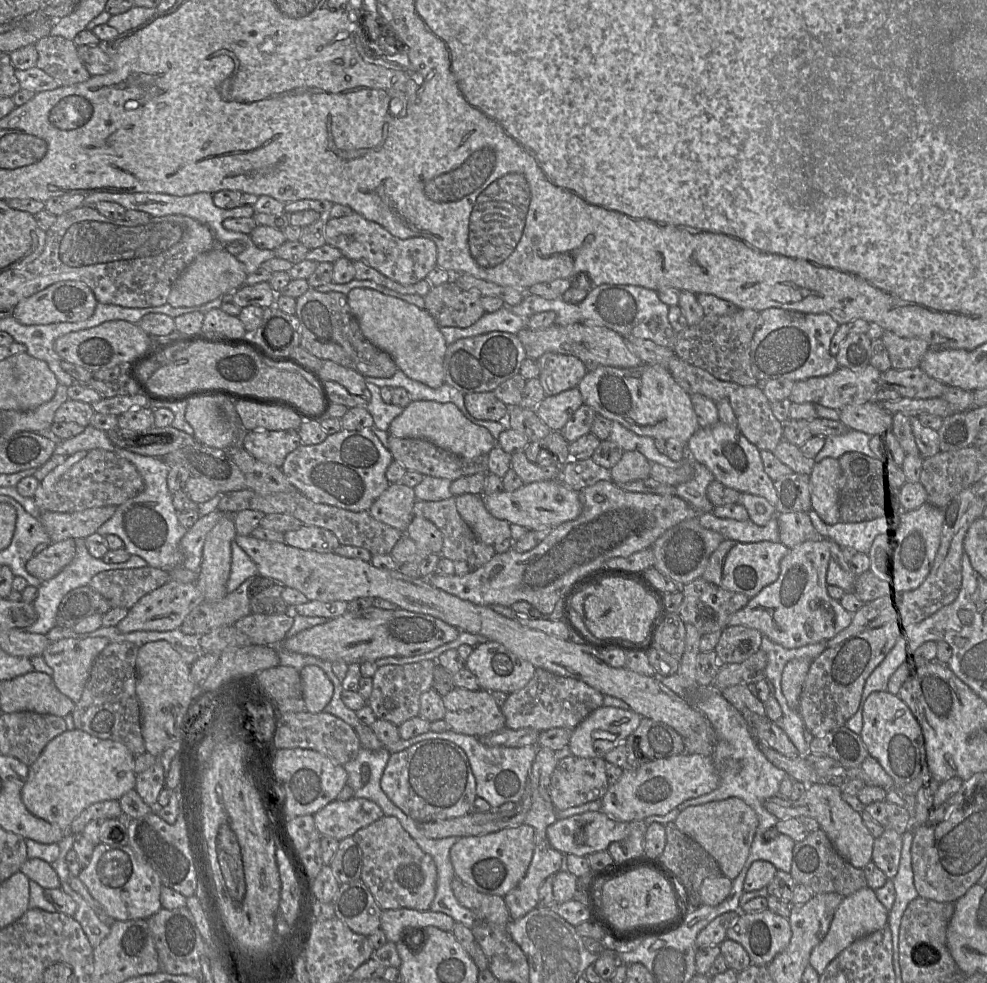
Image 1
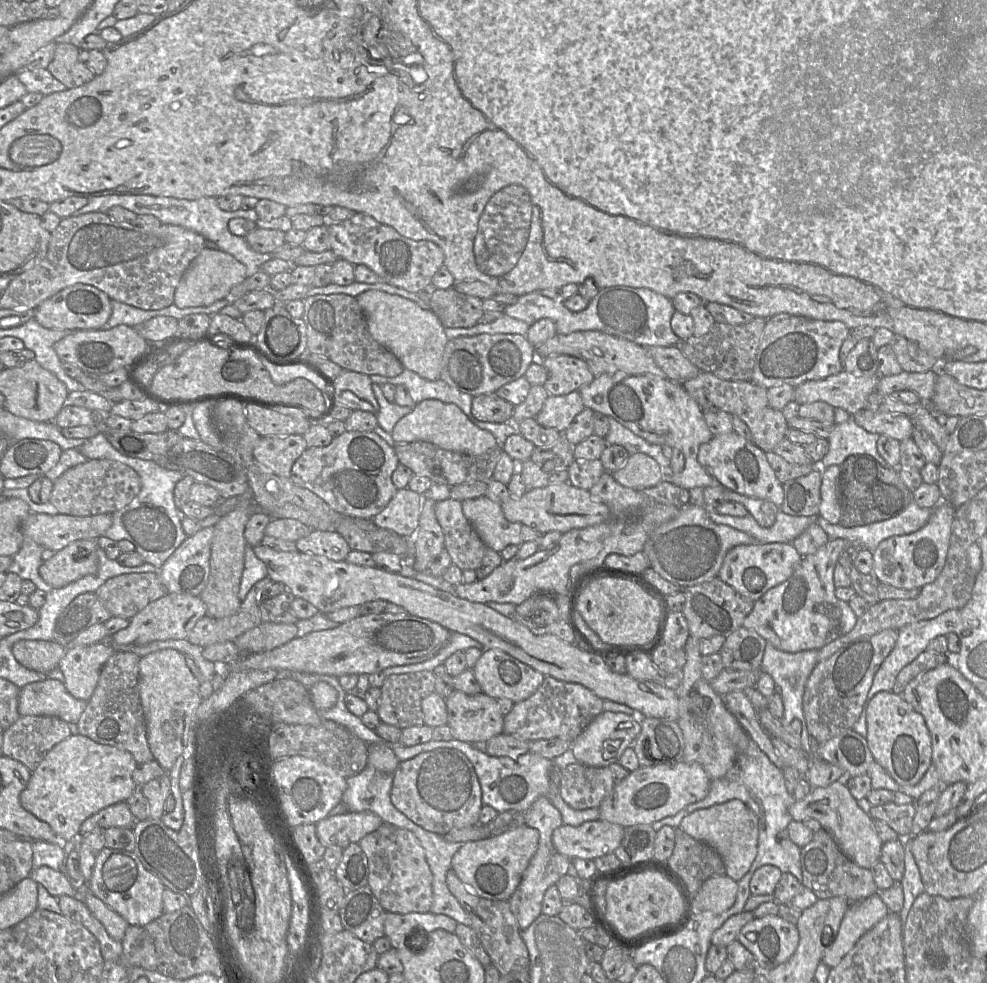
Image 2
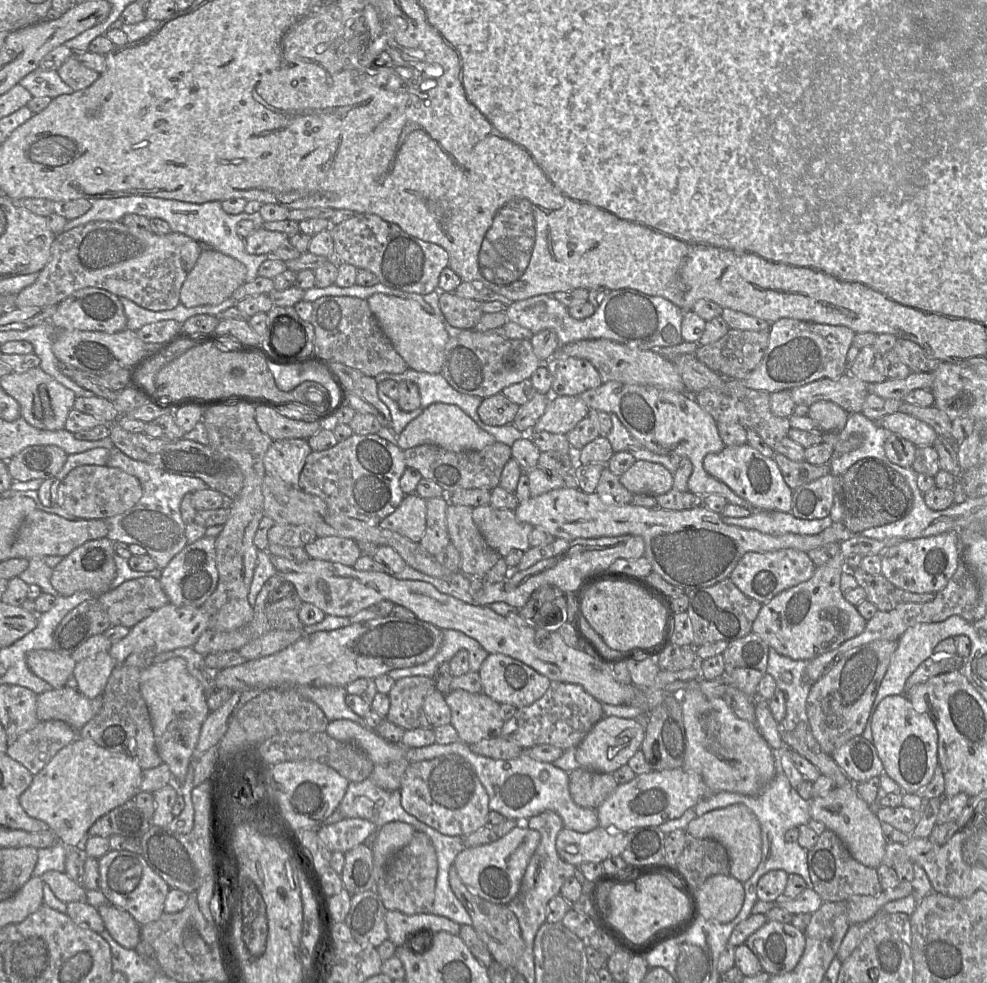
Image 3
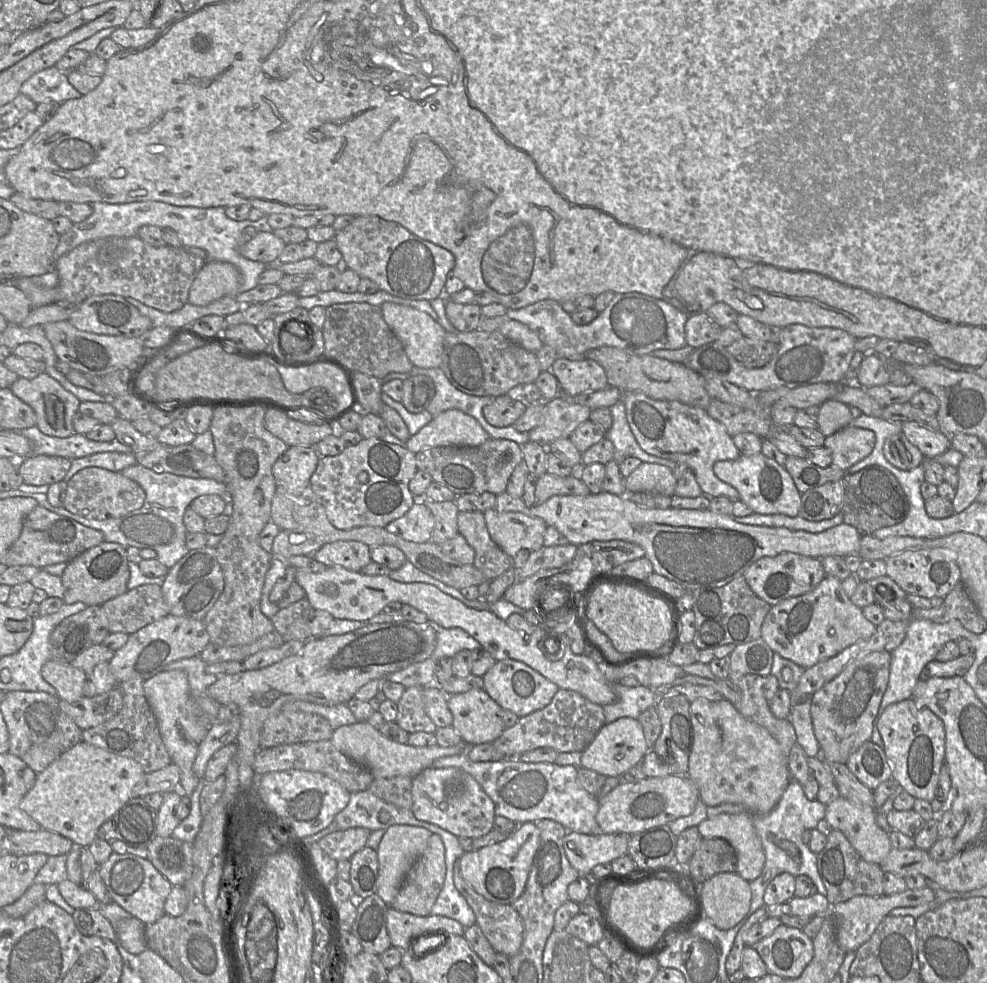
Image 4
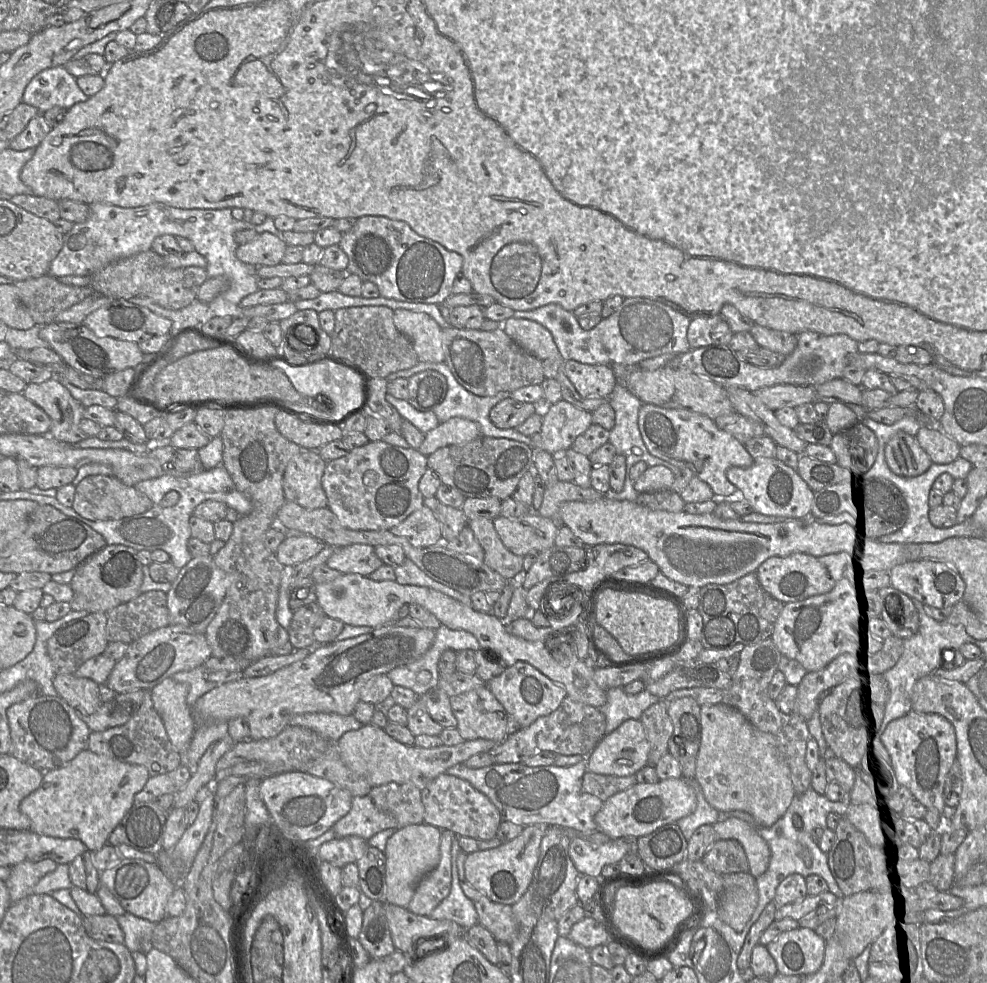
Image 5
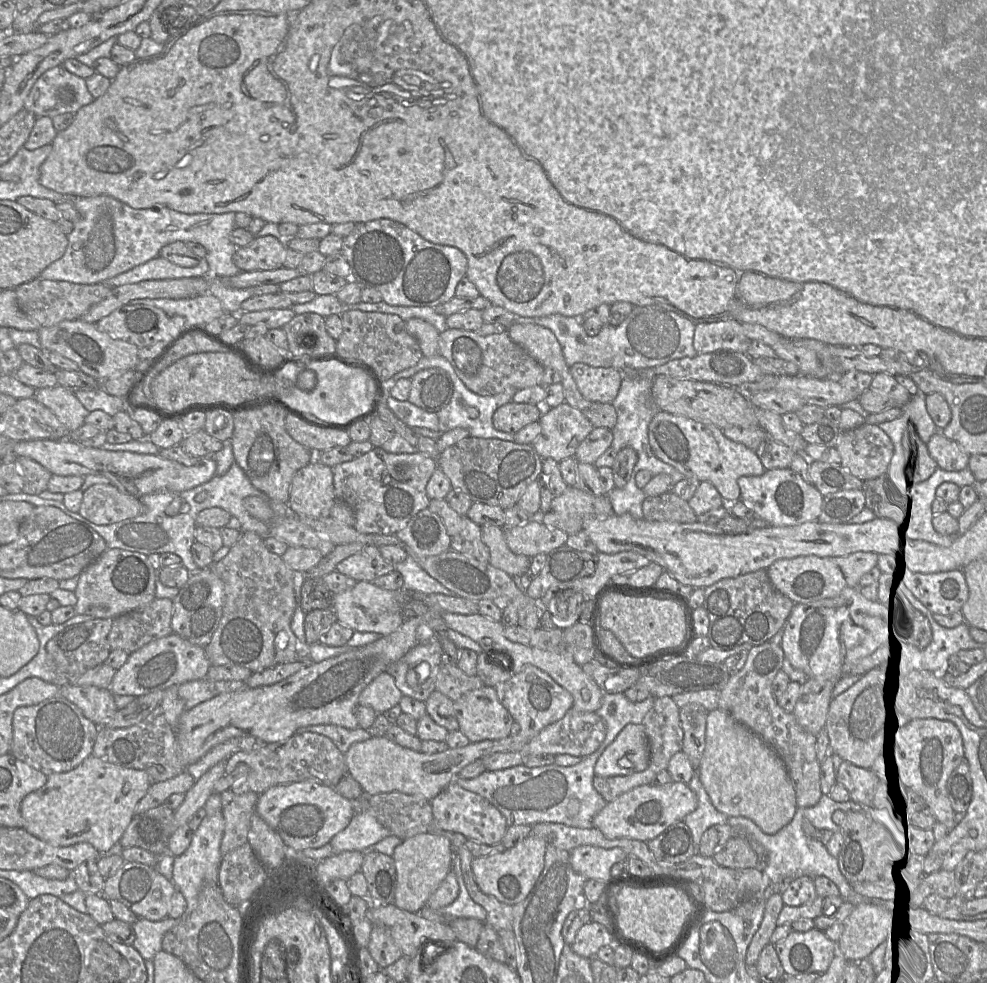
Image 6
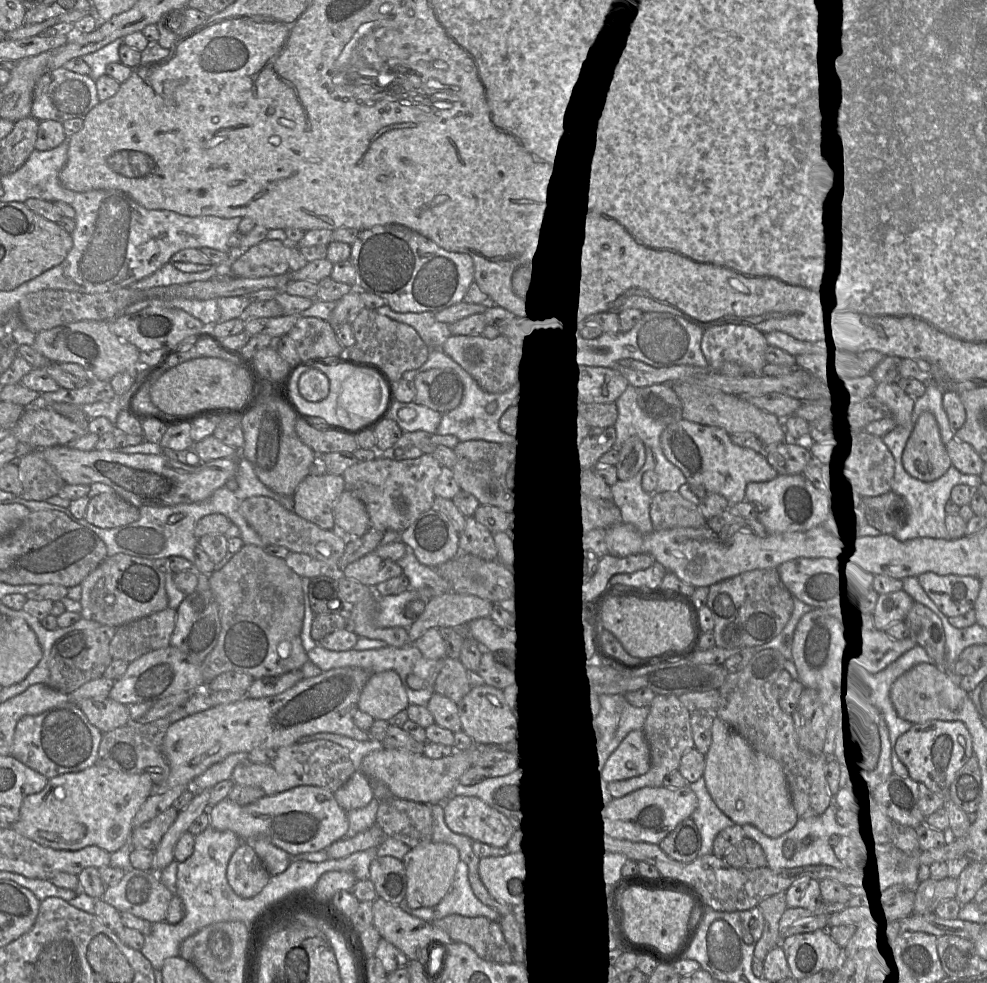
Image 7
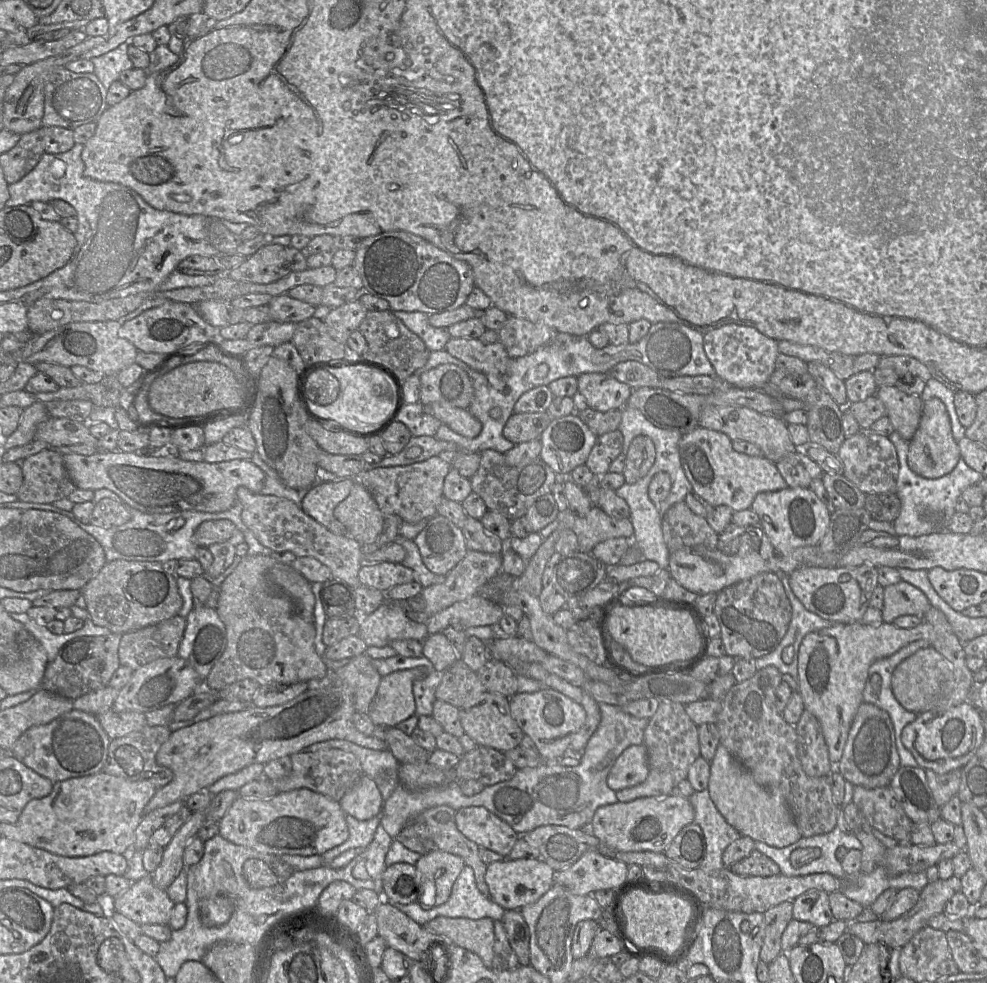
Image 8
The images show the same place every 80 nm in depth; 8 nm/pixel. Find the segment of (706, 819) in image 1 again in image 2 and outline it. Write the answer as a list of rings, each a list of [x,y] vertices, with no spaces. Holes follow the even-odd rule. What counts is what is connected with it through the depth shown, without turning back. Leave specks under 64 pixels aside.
[[[739,799],[695,810],[683,818],[680,828],[691,837],[712,846],[724,861],[726,875],[737,882],[747,874],[756,858],[758,819]]]

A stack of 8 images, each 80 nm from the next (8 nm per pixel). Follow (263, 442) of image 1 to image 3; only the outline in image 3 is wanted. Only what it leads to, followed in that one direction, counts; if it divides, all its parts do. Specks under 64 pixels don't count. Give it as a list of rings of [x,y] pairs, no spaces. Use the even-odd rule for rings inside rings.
[[[306,439],[273,440],[263,458],[266,474],[298,487],[300,473],[311,452]]]

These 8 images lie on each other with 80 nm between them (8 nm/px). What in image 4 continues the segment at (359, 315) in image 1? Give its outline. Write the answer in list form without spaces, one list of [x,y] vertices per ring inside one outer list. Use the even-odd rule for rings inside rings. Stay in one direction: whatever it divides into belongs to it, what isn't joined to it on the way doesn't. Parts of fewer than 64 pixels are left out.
[[[393,302],[381,305],[383,318],[393,333],[401,341],[407,357],[413,366],[419,368],[439,368],[442,363],[443,341],[446,331],[441,324],[426,312]]]

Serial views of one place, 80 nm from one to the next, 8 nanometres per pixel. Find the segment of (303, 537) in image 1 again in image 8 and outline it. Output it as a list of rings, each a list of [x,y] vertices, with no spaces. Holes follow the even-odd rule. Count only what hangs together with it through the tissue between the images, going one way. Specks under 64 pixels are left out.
[[[363,563],[358,577],[362,585],[385,593],[396,585],[414,581],[414,571],[401,563]]]

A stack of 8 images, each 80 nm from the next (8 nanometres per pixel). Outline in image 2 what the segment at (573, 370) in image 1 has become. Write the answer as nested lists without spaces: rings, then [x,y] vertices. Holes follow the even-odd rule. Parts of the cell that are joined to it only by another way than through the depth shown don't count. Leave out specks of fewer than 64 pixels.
[[[553,355],[541,360],[548,377],[544,388],[550,396],[579,391],[593,382],[595,375],[587,363],[569,355]]]

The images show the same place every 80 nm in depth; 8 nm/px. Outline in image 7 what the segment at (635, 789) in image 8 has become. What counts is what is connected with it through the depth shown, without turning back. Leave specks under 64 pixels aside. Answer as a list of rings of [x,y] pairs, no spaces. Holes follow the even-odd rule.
[[[656,695],[654,697],[642,731],[650,750],[650,768],[641,776],[607,784],[605,789],[612,800],[617,800],[641,788],[661,787],[664,778],[669,773],[679,769],[682,756],[694,748],[690,712],[676,696]]]

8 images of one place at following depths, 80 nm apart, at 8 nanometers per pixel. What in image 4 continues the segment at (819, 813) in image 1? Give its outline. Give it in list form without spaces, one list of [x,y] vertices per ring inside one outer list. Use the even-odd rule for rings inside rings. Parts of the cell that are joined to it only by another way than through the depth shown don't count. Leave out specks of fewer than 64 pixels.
[[[839,796],[826,805],[824,818],[847,837],[865,861],[880,864],[892,846],[888,834],[877,824],[877,812],[875,807],[856,805]]]

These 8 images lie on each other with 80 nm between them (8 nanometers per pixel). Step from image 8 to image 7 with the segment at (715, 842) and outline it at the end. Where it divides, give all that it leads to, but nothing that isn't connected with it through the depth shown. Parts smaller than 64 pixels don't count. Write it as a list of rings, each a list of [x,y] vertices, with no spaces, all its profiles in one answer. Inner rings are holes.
[[[704,778],[691,783],[688,787],[695,793],[698,801],[698,806],[691,815],[691,819],[697,825],[701,834],[701,855],[713,854],[715,837],[721,830],[734,825],[734,822],[713,802]]]

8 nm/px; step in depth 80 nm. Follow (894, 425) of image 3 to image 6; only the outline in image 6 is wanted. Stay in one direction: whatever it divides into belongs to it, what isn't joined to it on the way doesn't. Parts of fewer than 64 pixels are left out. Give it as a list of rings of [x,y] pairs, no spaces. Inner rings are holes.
[[[941,434],[929,438],[931,453],[938,468],[946,471],[961,471],[968,468],[970,455],[956,442]]]

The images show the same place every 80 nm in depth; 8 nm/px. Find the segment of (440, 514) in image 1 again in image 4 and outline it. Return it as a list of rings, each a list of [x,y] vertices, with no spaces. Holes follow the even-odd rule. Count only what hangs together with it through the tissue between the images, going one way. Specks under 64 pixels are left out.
[[[459,511],[457,525],[458,533],[475,551],[473,565],[488,580],[493,580],[513,568],[513,558],[491,539],[482,512]]]

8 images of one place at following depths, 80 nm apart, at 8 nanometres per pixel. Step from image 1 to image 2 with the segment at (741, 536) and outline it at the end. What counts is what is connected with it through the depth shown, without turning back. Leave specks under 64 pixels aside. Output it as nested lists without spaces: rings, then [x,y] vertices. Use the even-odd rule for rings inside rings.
[[[707,509],[710,519],[716,524],[730,526],[752,536],[758,543],[792,543],[803,533],[816,517],[792,516],[779,510],[775,522],[770,527],[762,527],[749,514],[746,517],[717,514]]]

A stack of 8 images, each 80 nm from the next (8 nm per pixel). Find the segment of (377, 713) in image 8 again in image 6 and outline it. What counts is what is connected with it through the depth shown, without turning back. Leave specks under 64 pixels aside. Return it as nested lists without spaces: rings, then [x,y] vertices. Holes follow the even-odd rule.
[[[385,671],[374,678],[361,692],[359,705],[385,714],[399,706],[402,696],[402,692],[395,684],[394,677]]]

